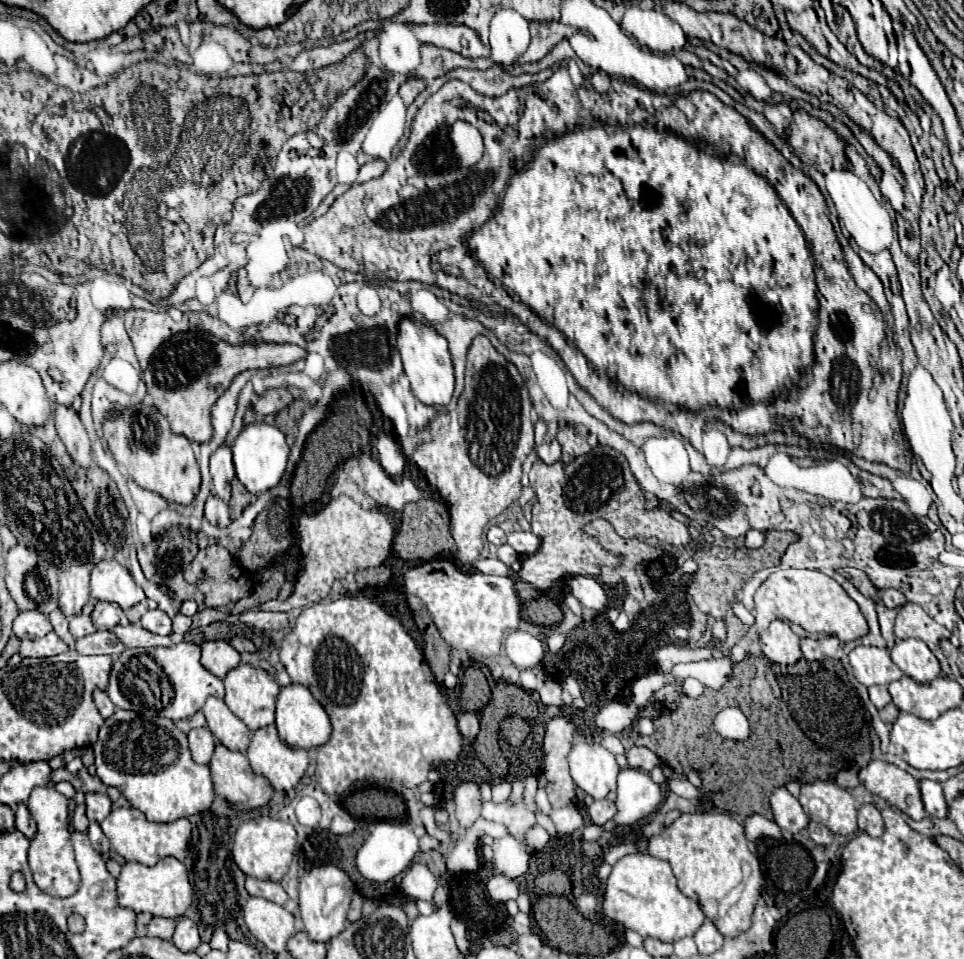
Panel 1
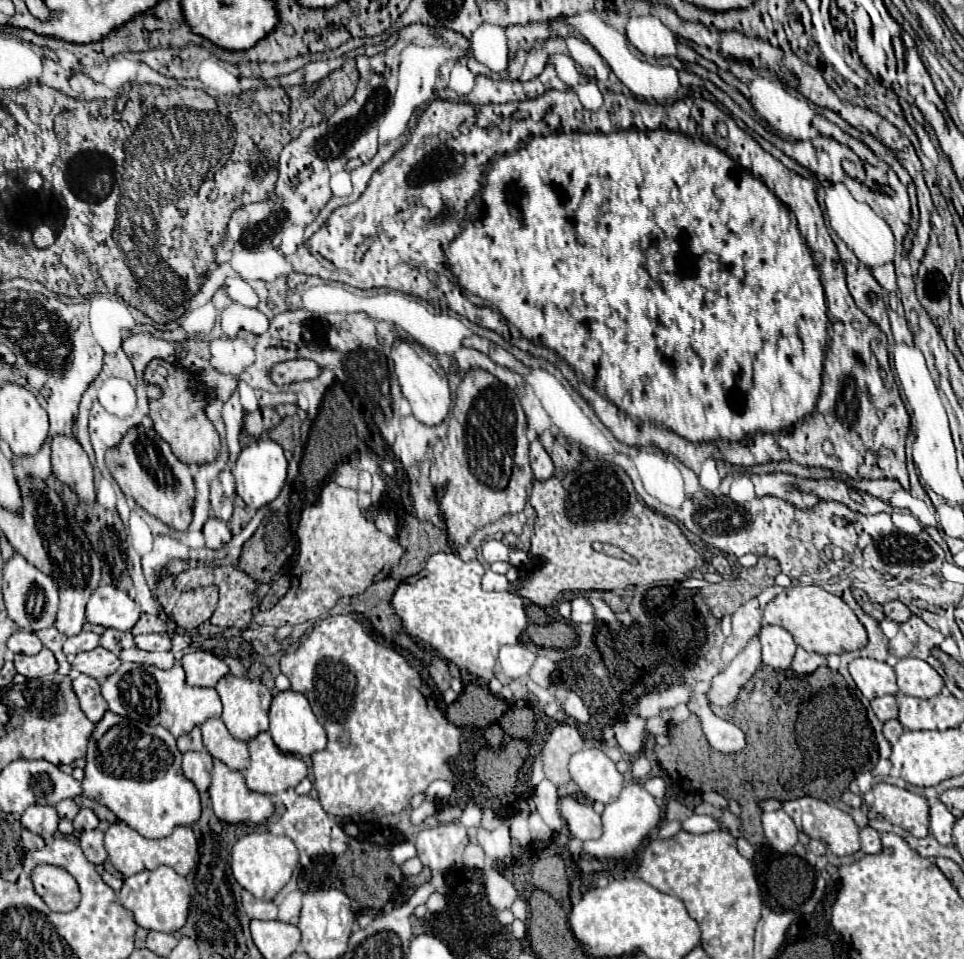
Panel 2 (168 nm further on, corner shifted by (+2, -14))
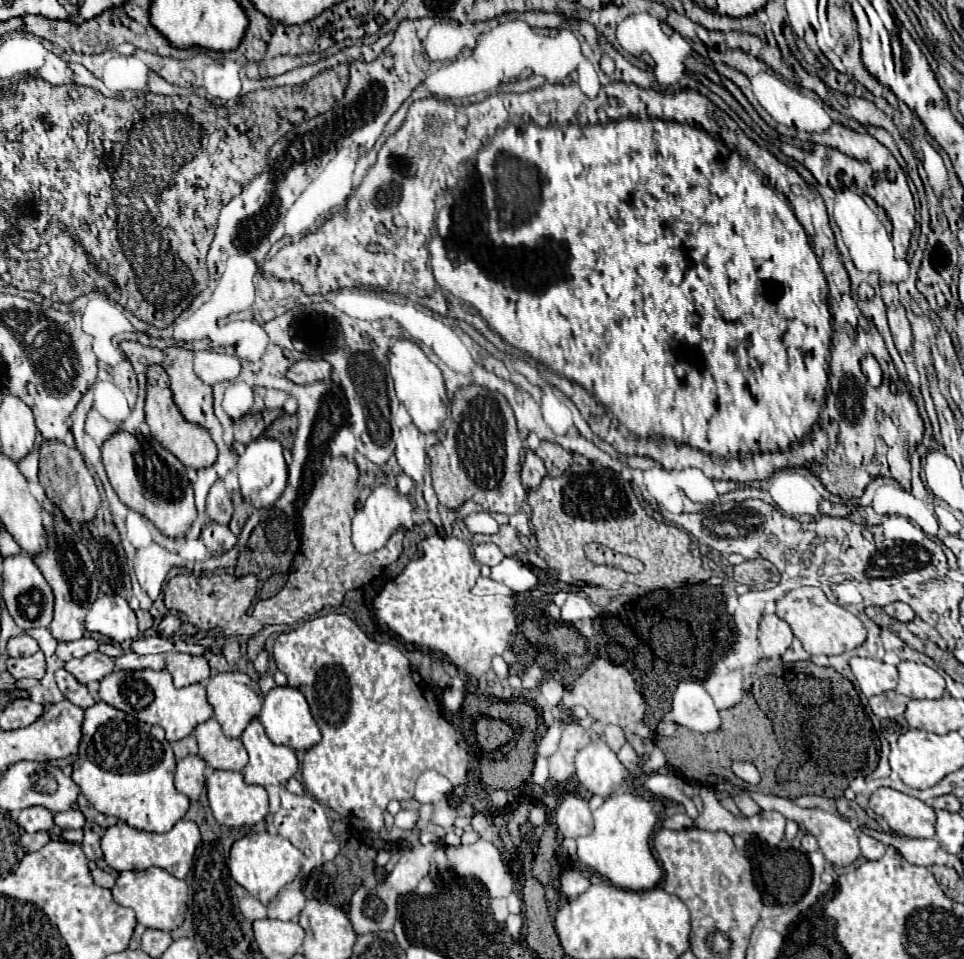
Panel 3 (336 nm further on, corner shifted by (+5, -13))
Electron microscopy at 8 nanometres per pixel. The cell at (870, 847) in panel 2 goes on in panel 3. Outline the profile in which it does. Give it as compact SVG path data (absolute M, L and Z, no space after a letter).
M859 833L859 845L861 845L861 855L865 859L879 859L885 853L885 845L865 833Z

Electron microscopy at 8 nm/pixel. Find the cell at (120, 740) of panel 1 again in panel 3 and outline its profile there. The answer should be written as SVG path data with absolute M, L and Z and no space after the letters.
M103 701L85 711L81 749L73 763L73 781L97 811L123 819L141 831L167 833L189 809L189 799L175 789L173 775L175 755L159 725L137 721Z

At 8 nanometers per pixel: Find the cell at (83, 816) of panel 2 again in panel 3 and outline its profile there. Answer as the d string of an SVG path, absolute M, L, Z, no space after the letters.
M69 809L69 811L57 813L55 815L55 823L61 829L83 829L85 823L87 823L87 819L85 819L85 815L79 809Z

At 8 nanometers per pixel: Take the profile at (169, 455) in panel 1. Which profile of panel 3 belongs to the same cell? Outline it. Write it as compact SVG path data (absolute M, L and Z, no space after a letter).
M125 431L111 435L103 443L101 451L109 483L129 509L151 519L153 525L167 537L181 537L187 533L197 517L197 509L185 465L173 453L169 453L153 437L137 437Z

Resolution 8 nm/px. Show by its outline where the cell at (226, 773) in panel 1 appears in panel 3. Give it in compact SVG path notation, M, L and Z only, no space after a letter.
M209 771L207 775L207 799L213 811L213 817L227 827L241 827L241 825L255 825L263 821L269 813L267 791L261 785L247 785L243 775L237 771Z

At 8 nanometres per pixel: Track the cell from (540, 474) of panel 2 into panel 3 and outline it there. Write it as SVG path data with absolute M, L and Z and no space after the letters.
M527 451L527 459L523 463L523 471L521 471L521 479L523 479L523 485L527 489L537 489L541 479L547 475L545 471L545 463L543 459L535 453L535 451Z

